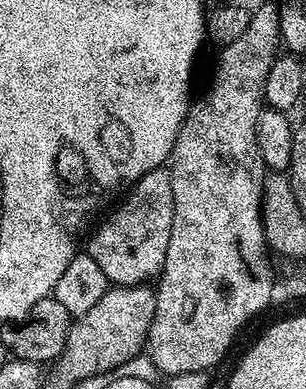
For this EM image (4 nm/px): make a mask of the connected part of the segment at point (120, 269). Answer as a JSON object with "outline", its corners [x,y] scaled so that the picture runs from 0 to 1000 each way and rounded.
{"outline":[[[507,432],[444,468],[408,517],[307,599],[284,650],[317,671],[353,725],[435,738],[490,725],[533,694],[536,661],[562,594],[562,537],[549,527],[556,458],[536,432]]]}

